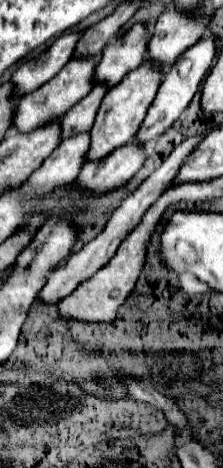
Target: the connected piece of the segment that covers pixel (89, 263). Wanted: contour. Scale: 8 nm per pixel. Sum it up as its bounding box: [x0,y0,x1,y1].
[38,137,198,303]

